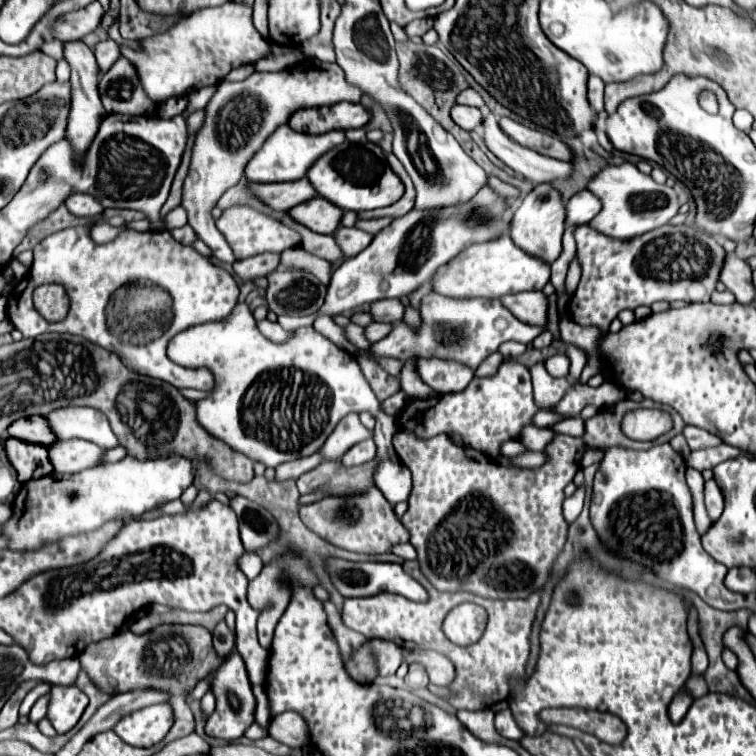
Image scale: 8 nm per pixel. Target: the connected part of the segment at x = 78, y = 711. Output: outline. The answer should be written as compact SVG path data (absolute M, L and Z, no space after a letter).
M51 696L47 718L59 734L65 734L79 722L87 702L87 696Z

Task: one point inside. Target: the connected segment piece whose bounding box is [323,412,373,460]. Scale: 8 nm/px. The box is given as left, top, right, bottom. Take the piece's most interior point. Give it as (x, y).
(349, 431)

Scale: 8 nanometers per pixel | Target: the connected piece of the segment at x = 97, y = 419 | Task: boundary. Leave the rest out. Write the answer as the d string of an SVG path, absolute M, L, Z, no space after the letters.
M67 406L57 408L43 416L49 422L49 428L59 440L81 438L89 440L101 448L115 448L117 436L113 434L105 414L89 406Z

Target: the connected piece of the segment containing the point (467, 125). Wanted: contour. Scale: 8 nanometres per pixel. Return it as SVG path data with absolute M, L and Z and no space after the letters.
M455 104L451 108L451 118L463 130L473 130L473 128L477 128L481 124L481 112L477 108L471 108L471 106Z

